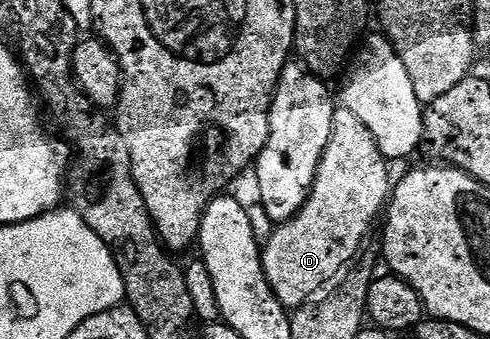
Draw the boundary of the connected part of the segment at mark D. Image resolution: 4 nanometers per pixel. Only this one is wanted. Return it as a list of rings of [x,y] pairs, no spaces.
[[[337,108],[328,146],[316,168],[316,178],[308,201],[296,216],[283,222],[268,245],[263,246],[264,276],[277,301],[289,310],[308,301],[331,277],[343,274],[356,252],[364,245],[376,216],[385,212],[390,201],[389,162],[382,155],[374,135],[354,115]]]

